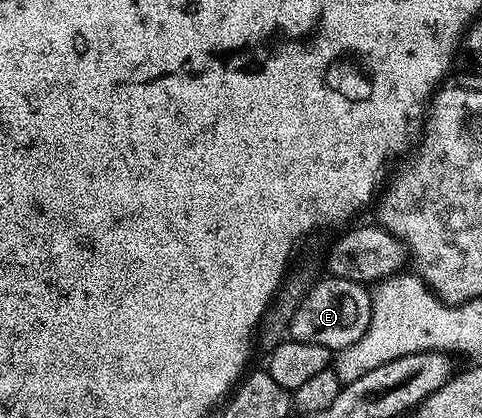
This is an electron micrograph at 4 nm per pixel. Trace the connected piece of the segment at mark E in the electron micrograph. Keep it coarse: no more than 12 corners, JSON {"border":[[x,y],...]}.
{"border":[[327,275],[303,296],[289,337],[332,351],[365,335],[371,293]]}

